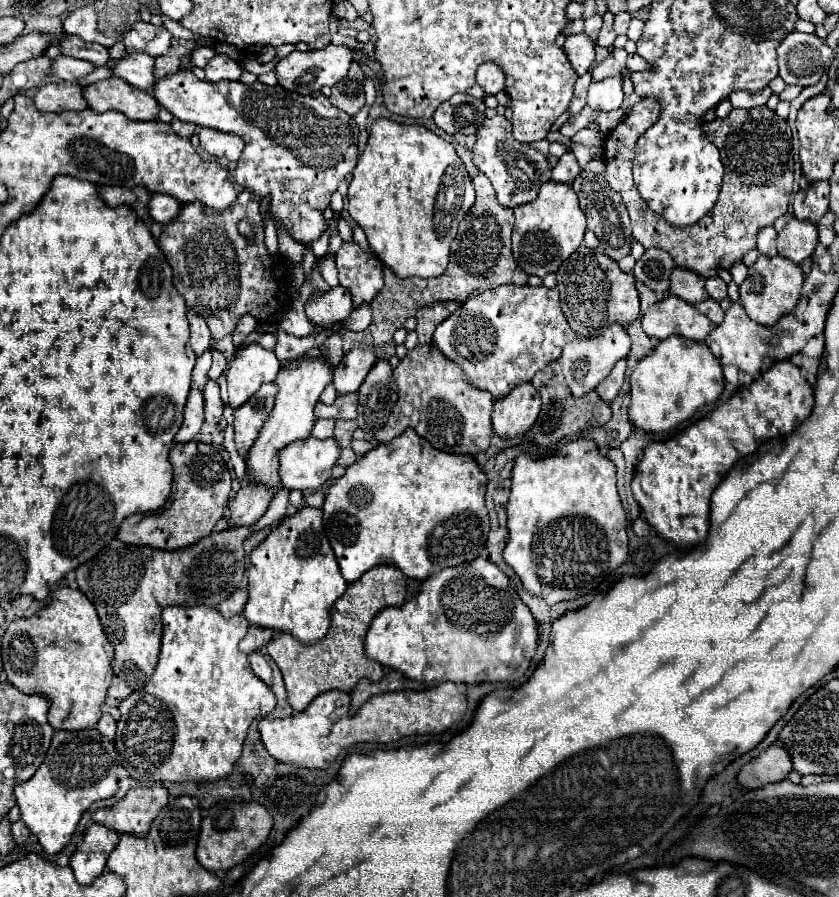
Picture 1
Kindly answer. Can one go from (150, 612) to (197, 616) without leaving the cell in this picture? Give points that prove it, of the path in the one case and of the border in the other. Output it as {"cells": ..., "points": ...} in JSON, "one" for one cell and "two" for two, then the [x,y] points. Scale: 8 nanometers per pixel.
{"cells":"two","points":[[139,691],[152,678],[156,663],[158,662],[163,631],[162,611],[168,605],[181,605],[184,607],[205,605],[217,608]]}

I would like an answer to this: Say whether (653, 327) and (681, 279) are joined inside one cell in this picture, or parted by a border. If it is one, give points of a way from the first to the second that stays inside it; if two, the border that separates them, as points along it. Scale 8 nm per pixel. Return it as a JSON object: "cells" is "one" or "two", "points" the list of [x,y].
{"cells":"two","points":[[669,294],[676,295],[676,297],[680,297],[680,299],[684,299],[684,301],[687,301],[688,303],[691,303],[692,305],[696,306]]}

